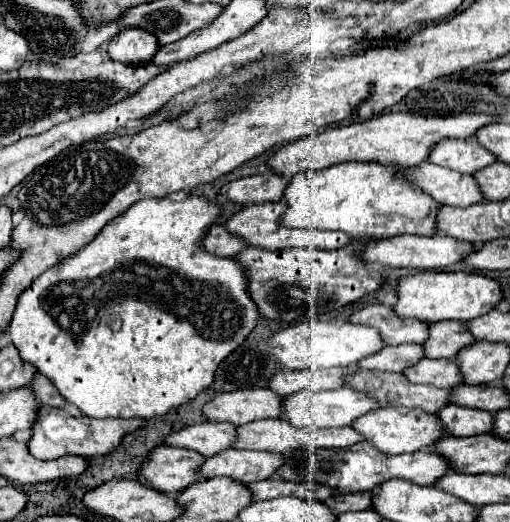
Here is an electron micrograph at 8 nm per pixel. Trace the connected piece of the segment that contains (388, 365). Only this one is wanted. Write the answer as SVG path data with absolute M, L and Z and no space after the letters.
M401 344L401 346L385 346L381 352L371 354L359 362L361 368L383 370L383 372L401 372L407 366L413 366L423 358L421 344Z

